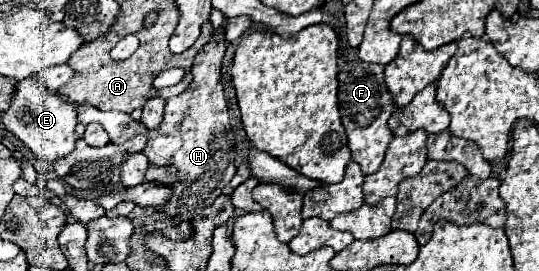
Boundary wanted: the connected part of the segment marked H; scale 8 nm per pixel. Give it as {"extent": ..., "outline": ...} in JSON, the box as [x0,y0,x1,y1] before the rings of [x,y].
{"extent":[79,30,235,220],"outline":[[[217,30],[209,42],[199,50],[195,56],[191,74],[193,80],[187,86],[185,92],[173,96],[167,100],[165,106],[165,118],[159,126],[159,130],[147,130],[141,122],[135,122],[125,112],[101,112],[93,106],[79,106],[79,120],[83,124],[99,122],[105,132],[109,134],[113,144],[119,144],[119,138],[125,142],[127,138],[133,138],[135,134],[143,134],[147,138],[147,146],[143,154],[157,166],[175,166],[179,170],[179,180],[173,184],[173,198],[167,206],[163,206],[163,212],[179,218],[179,220],[191,220],[201,214],[205,206],[209,206],[221,190],[229,184],[229,180],[235,174],[235,140],[229,126],[227,116],[227,102],[223,96],[223,84],[221,84],[221,62],[225,56],[225,30]]]}

